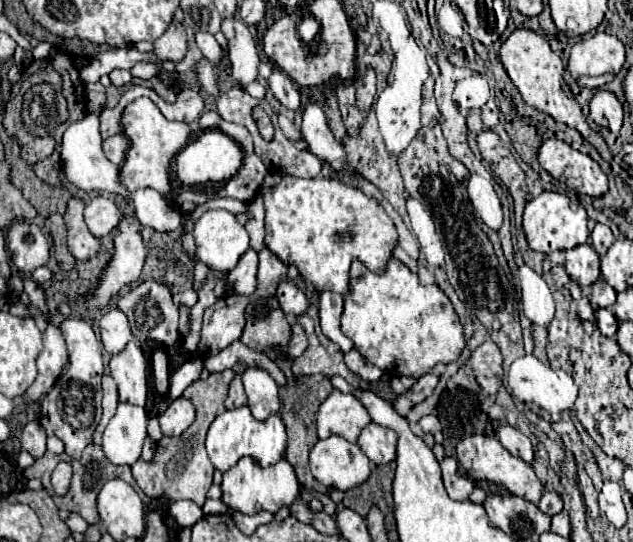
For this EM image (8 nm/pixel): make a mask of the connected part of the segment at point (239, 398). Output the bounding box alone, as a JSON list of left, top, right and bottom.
[225,377,247,409]

